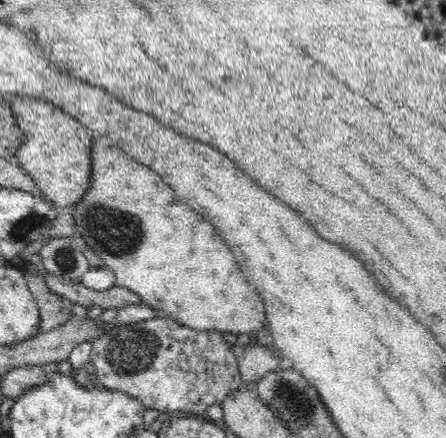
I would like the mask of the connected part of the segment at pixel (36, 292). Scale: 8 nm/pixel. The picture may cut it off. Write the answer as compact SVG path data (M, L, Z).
M34 265L23 270L23 277L38 303L39 333L59 328L73 315L74 303L65 296L53 293L42 278L42 273L38 273Z

